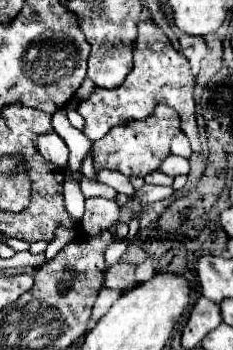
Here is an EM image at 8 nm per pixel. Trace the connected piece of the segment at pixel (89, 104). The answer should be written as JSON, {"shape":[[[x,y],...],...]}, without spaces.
{"shape":[[[141,20],[139,22],[139,36],[133,46],[135,54],[135,66],[125,78],[125,82],[119,88],[107,90],[107,88],[95,88],[91,96],[83,102],[79,102],[79,114],[85,118],[85,136],[89,140],[99,140],[103,138],[113,126],[123,126],[135,120],[145,120],[157,104],[167,104],[171,106],[179,118],[181,118],[181,130],[191,142],[193,152],[201,152],[201,140],[199,140],[199,124],[197,124],[197,114],[195,114],[195,78],[191,76],[191,64],[183,56],[183,52],[175,50],[173,44],[161,36],[161,28],[151,20]]]}

